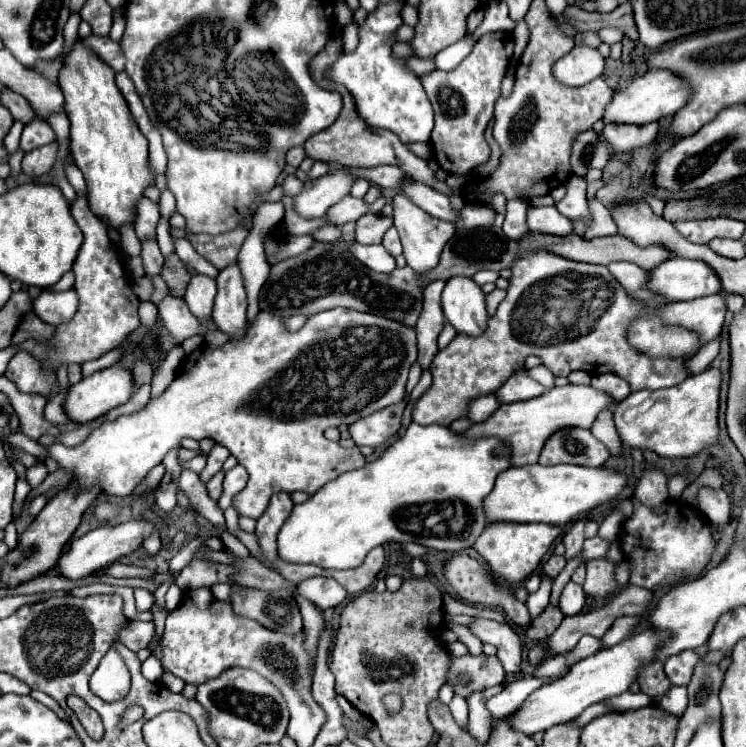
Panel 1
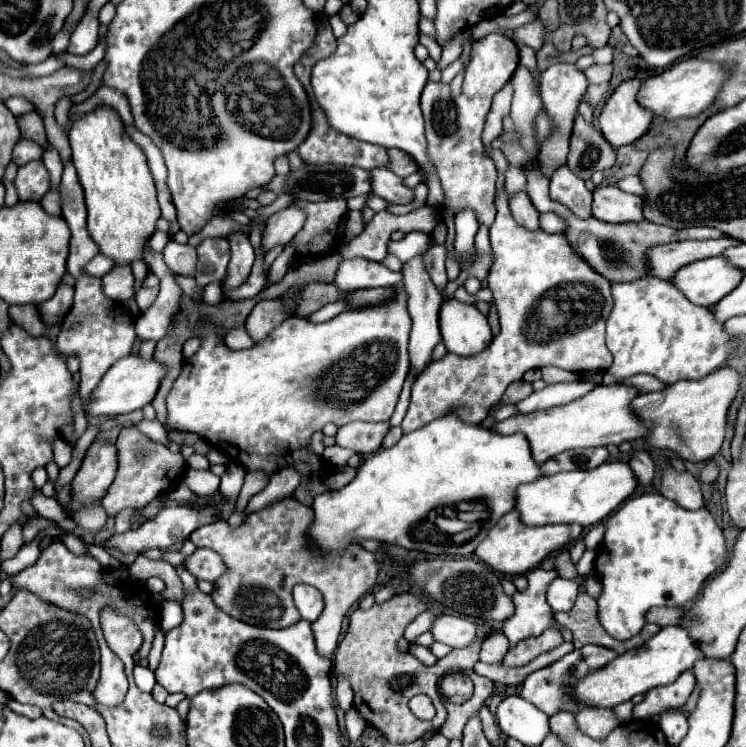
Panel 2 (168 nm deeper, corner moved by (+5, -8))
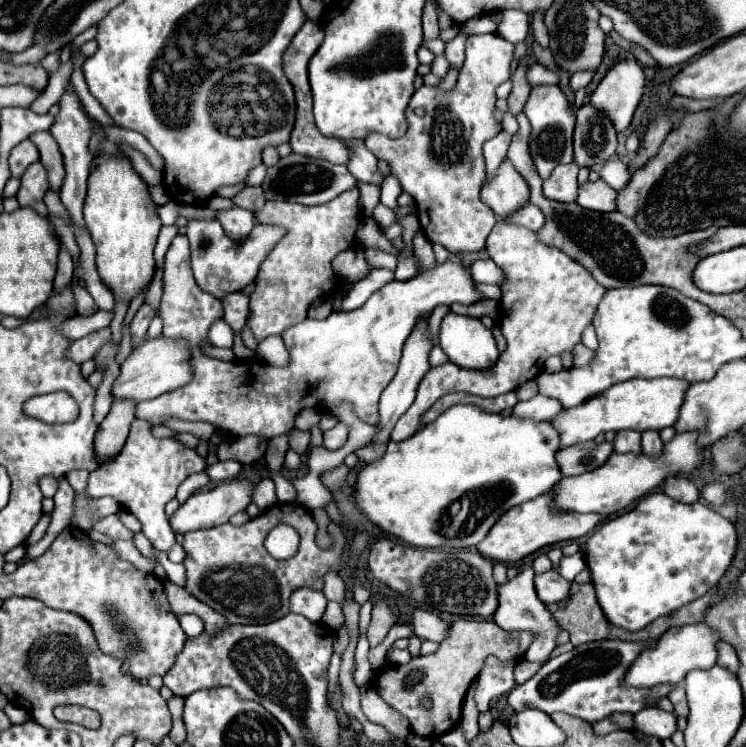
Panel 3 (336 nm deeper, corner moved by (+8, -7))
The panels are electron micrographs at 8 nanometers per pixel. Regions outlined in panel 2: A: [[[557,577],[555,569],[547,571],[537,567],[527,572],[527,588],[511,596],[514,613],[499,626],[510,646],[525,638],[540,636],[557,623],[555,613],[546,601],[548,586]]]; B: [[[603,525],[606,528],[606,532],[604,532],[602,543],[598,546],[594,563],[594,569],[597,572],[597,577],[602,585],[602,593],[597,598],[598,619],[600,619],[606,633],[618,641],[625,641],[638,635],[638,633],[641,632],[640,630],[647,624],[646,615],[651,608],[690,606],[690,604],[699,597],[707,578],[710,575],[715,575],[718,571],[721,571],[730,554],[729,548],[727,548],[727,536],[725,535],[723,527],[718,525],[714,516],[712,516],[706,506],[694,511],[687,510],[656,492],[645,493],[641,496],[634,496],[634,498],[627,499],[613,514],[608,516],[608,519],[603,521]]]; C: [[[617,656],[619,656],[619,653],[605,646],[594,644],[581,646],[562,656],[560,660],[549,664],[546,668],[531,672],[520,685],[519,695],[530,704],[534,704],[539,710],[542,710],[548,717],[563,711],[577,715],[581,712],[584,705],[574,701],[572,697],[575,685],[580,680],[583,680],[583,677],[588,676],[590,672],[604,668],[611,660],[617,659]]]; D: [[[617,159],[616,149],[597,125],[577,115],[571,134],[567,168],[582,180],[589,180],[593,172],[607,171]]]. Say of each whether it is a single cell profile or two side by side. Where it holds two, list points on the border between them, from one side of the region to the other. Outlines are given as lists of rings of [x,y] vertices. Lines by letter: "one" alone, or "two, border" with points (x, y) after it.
A: one
B: one
C: one
D: one

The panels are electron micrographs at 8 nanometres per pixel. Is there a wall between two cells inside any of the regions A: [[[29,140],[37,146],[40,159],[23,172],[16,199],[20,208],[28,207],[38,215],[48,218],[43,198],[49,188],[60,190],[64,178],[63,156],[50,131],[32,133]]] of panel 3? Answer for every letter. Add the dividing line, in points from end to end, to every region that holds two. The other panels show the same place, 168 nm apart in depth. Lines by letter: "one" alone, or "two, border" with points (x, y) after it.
A: two, border (40, 161), (47, 171), (48, 185), (50, 187)

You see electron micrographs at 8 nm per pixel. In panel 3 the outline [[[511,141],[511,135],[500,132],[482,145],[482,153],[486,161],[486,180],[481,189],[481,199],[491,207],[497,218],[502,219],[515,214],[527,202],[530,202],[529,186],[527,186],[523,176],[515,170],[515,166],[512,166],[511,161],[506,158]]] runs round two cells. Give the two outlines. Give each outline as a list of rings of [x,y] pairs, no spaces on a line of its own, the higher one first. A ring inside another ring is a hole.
[[[500,132],[482,145],[482,153],[486,161],[486,180],[494,179],[500,163],[506,158],[512,136]]]
[[[504,158],[494,179],[485,180],[481,199],[497,218],[506,219],[530,202],[530,190],[511,161]]]

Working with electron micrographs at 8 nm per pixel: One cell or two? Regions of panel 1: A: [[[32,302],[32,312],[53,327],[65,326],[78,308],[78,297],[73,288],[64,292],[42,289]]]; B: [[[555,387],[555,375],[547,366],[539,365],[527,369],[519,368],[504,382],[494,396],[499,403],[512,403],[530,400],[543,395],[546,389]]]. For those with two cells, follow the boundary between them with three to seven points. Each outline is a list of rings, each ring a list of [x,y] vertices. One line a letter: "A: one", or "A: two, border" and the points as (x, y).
A: one
B: two, border (528, 369), (528, 374), (545, 389)

